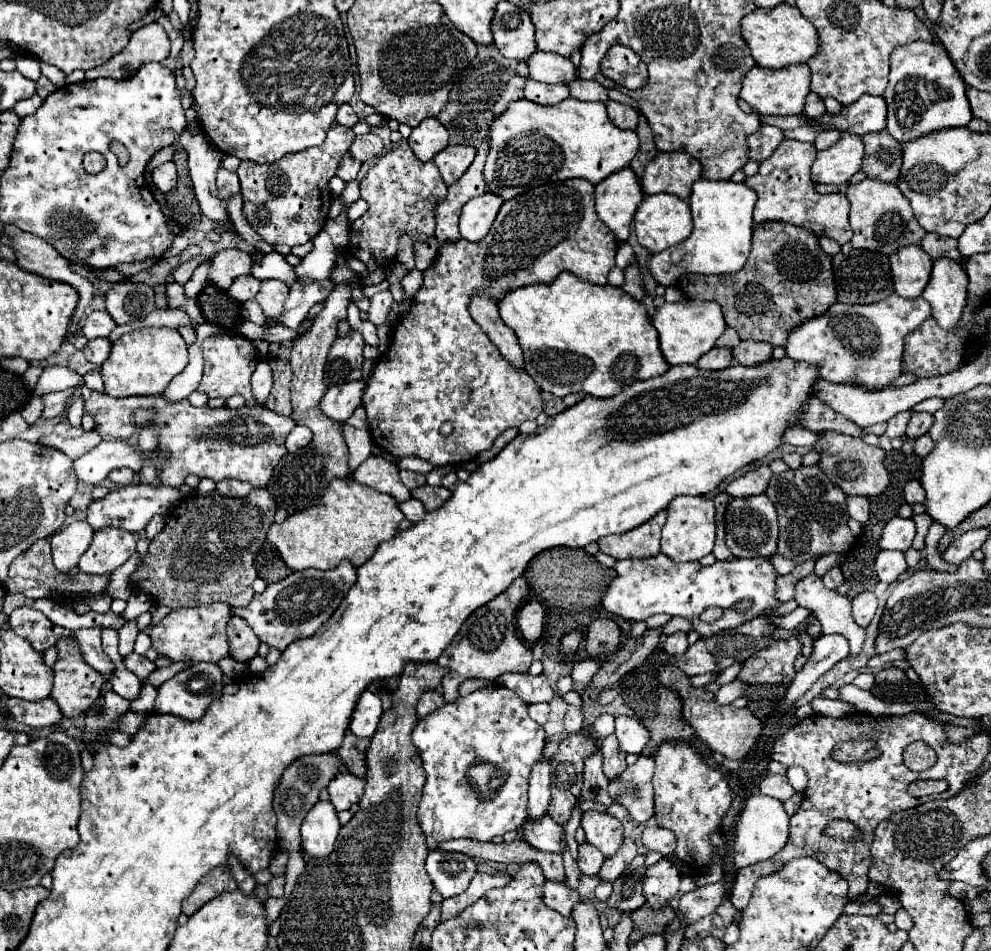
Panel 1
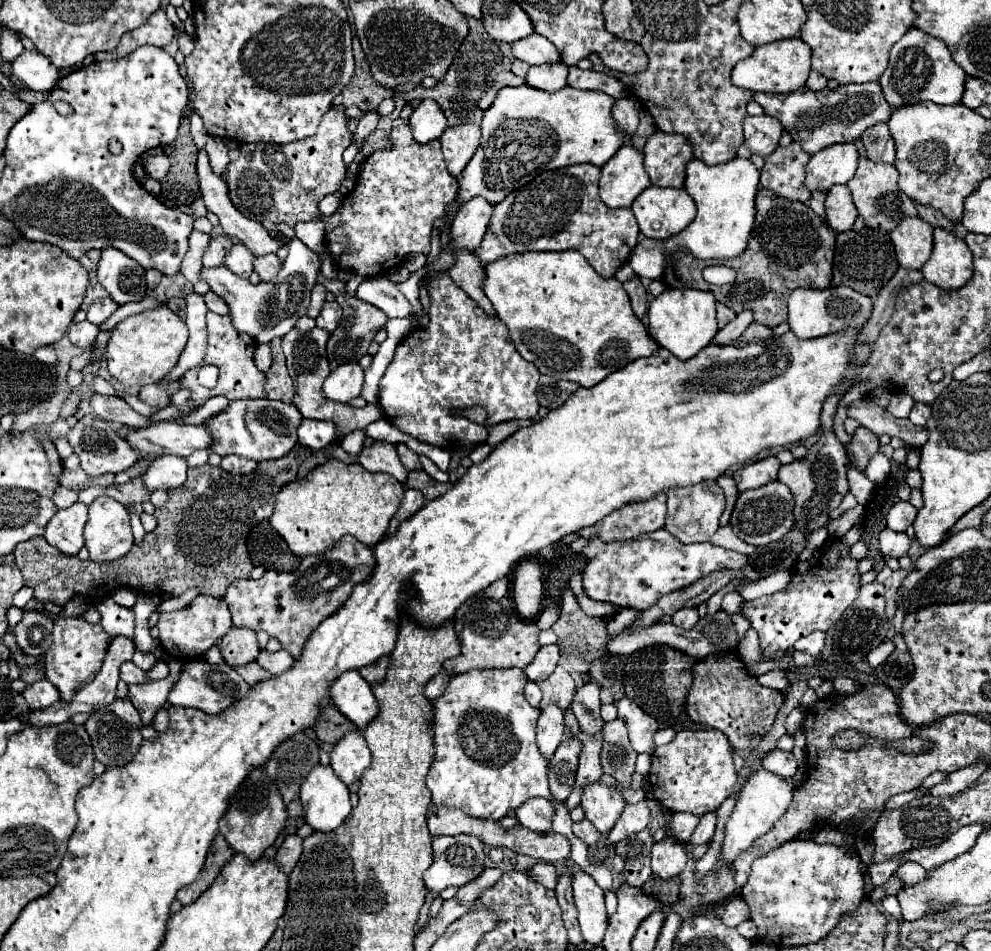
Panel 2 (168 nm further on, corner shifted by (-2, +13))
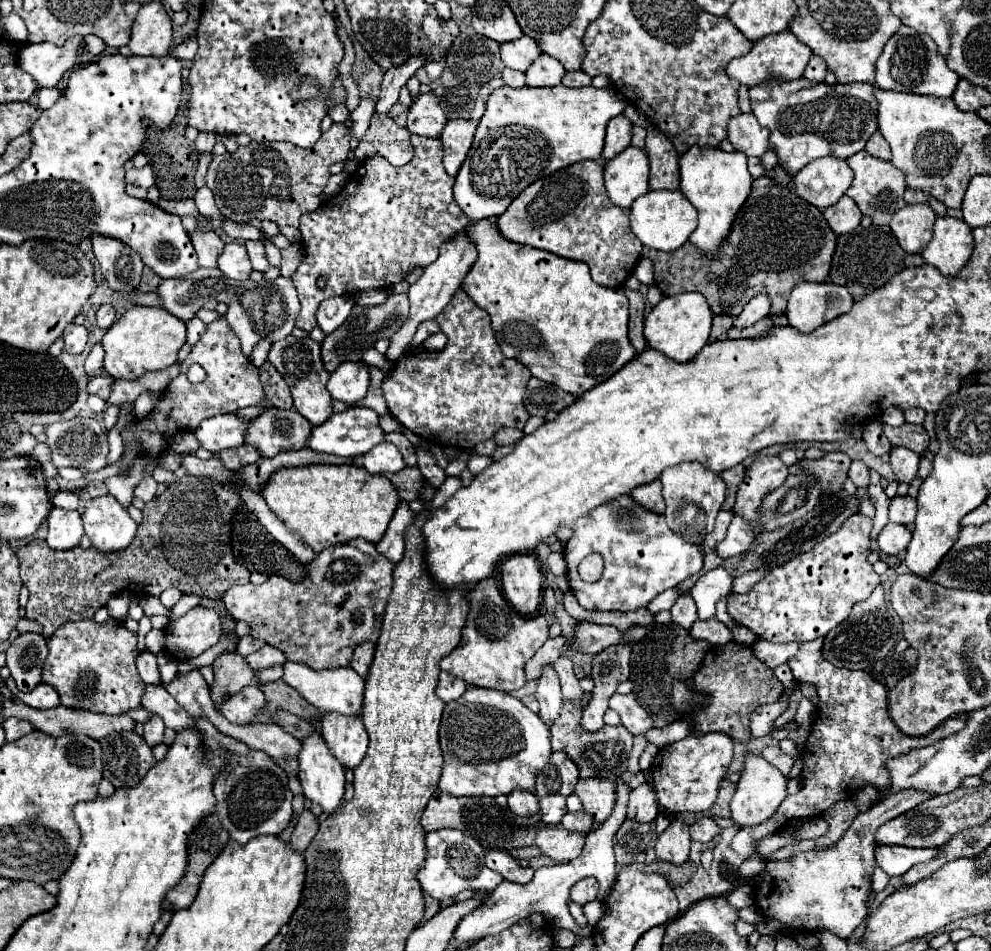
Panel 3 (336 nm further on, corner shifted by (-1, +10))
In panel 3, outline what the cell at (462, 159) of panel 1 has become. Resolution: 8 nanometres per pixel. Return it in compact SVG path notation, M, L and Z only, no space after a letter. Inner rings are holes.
M451 119L447 121L443 133L441 133L441 143L445 147L445 157L443 165L449 175L457 175L461 163L467 157L467 151L471 147L473 135L475 135L477 121L467 121L467 119Z

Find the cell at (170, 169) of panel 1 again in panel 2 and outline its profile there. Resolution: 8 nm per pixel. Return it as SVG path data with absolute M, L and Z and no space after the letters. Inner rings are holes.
M160 154L160 156L152 156L146 164L146 174L154 176L156 180L162 180L170 170L170 158L166 154Z

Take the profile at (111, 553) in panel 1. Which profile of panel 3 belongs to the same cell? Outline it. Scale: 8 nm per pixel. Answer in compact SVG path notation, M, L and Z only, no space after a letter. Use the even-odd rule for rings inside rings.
M113 495L89 499L83 513L83 525L93 547L99 551L125 549L137 531L137 523Z

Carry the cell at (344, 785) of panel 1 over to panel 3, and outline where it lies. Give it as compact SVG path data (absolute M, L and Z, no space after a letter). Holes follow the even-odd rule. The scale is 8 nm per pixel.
M325 713L321 721L321 733L325 735L329 749L345 767L357 767L367 753L369 735L359 717L347 717L339 713Z

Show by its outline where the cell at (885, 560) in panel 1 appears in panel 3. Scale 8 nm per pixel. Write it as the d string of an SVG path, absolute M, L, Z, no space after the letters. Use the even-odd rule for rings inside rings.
M891 521L881 529L877 537L879 549L889 555L899 555L901 551L905 551L909 541L911 541L911 531L905 525L891 523Z

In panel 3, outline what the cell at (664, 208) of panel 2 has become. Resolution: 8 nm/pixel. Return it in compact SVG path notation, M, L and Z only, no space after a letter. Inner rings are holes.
M679 189L649 191L643 197L635 199L631 205L631 229L645 247L657 251L675 251L689 239L695 227L697 227L697 209Z

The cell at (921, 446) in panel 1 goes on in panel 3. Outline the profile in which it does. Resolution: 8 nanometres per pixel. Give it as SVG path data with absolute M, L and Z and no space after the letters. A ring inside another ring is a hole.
M903 423L901 427L885 425L883 431L892 446L907 447L919 455L928 449L931 440L923 425L909 425L909 423Z

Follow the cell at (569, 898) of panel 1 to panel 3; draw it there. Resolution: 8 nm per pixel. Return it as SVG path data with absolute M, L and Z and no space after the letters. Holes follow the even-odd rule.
M495 849L485 853L485 865L513 883L529 883L529 879L535 873L531 867L521 867L519 861L515 861L507 851L495 851Z

